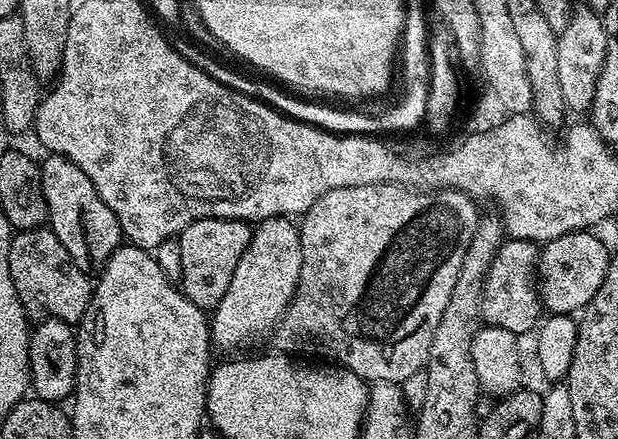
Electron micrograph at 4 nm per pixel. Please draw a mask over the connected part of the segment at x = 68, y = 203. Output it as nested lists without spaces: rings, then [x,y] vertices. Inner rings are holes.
[[[51,154],[42,159],[39,167],[41,172],[41,188],[45,192],[47,205],[47,222],[49,228],[65,244],[65,252],[73,256],[73,264],[88,272],[98,272],[113,256],[113,252],[124,241],[123,230],[119,226],[117,216],[97,196],[97,188],[93,188],[93,180],[81,172],[73,160],[63,158],[60,154]]]

